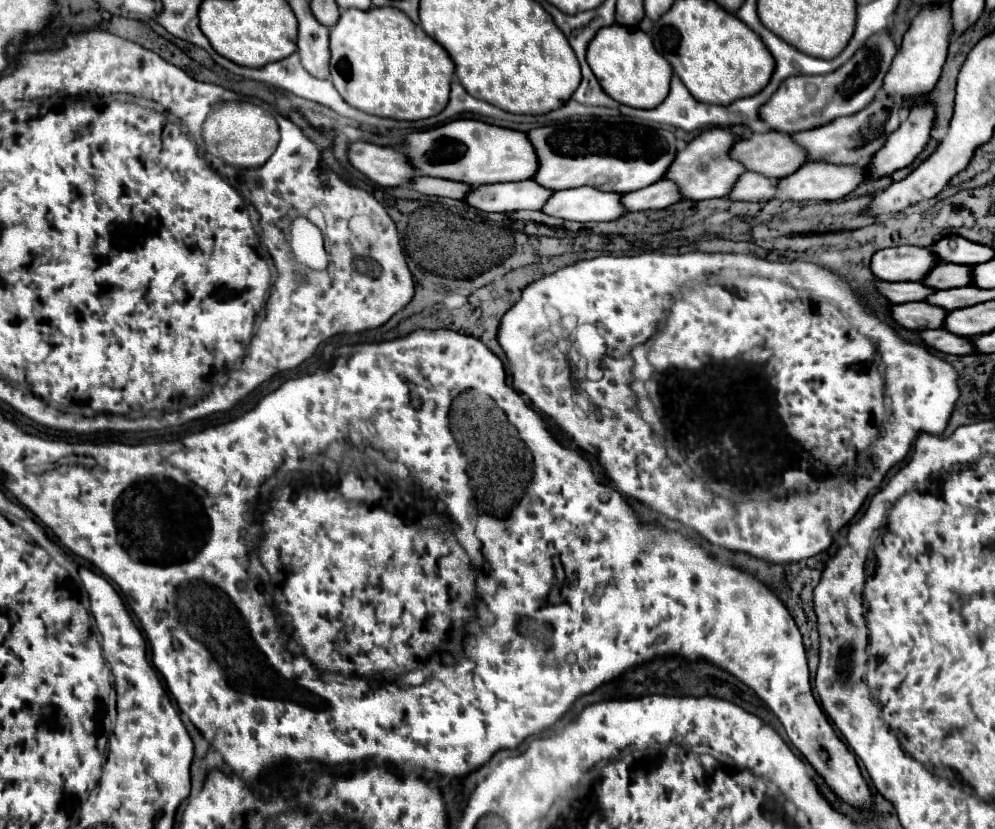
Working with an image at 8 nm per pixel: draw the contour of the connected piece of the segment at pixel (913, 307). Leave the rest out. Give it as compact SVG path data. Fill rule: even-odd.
M908 302L890 306L890 316L896 324L906 330L926 330L926 328L942 328L946 312L940 308L932 308L924 302Z

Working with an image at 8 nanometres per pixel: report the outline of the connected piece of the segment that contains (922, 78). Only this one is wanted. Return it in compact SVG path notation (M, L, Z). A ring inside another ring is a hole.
M924 6L912 20L908 32L902 38L902 44L892 60L888 74L884 76L882 94L888 98L910 100L918 96L928 96L940 78L942 64L948 54L950 44L950 6Z

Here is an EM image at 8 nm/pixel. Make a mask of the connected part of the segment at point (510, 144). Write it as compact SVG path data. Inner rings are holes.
M452 120L452 122L442 124L438 128L412 132L406 136L400 150L404 152L404 156L408 158L408 164L418 174L432 176L432 178L444 178L444 180L452 180L452 182L464 182L468 186L528 180L536 172L536 152L524 132L498 128L498 126L486 124L482 120Z

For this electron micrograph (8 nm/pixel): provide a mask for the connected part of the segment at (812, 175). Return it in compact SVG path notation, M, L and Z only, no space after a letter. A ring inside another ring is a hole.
M804 164L800 166L794 174L780 178L776 188L778 188L778 198L790 200L790 202L826 202L826 200L842 200L848 196L862 180L866 178L866 172L862 166L842 166L836 168L834 164Z

